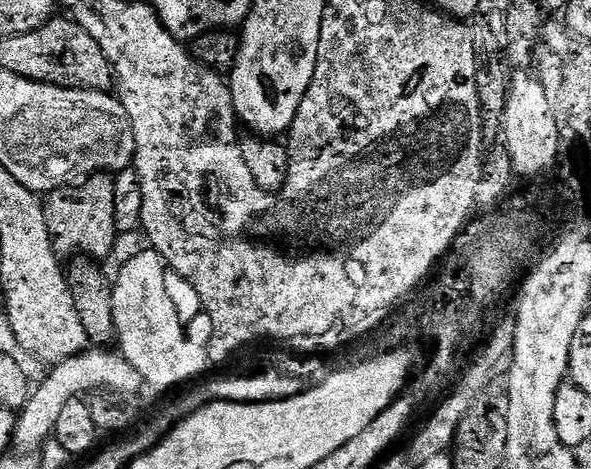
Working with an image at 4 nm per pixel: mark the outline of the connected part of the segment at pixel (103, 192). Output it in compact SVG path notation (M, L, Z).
M109 173L90 175L84 183L71 187L61 187L58 191L48 192L44 200L45 220L49 236L53 239L53 251L62 260L69 261L74 257L88 257L93 261L102 261L113 251L119 232L115 225L115 185L114 176Z

